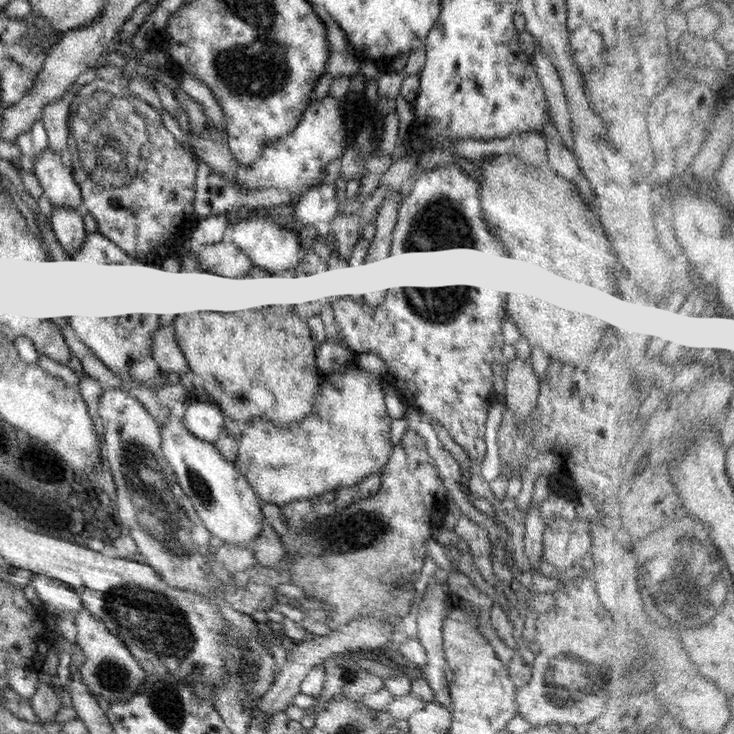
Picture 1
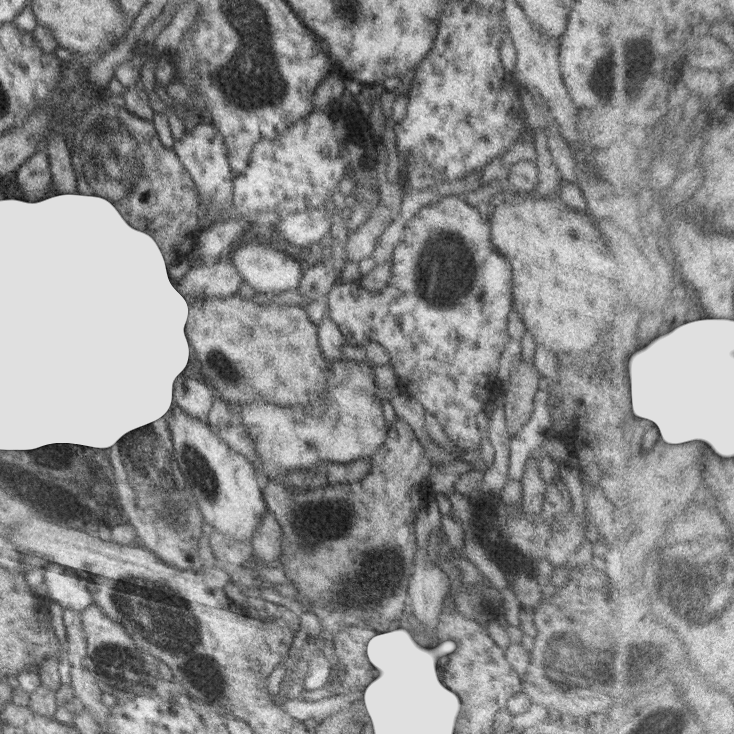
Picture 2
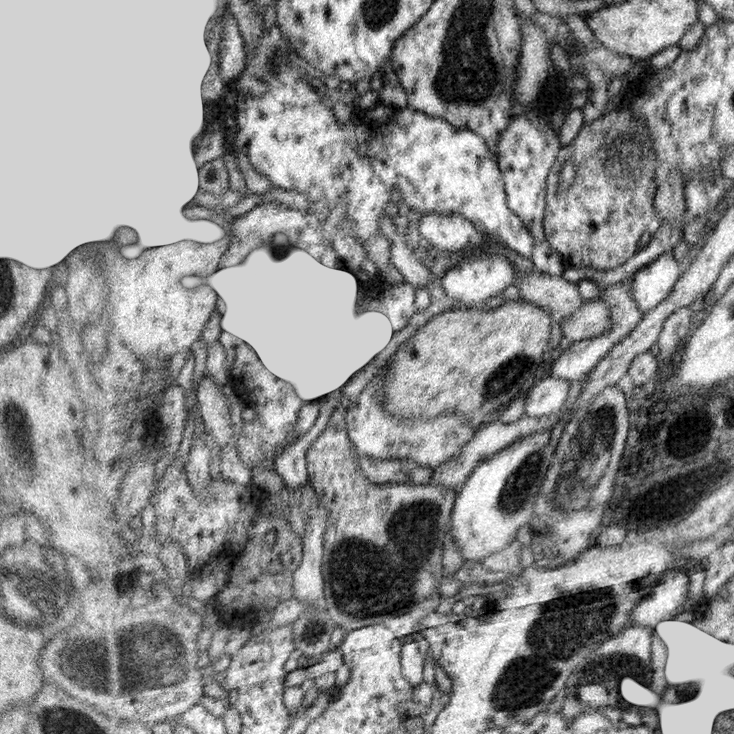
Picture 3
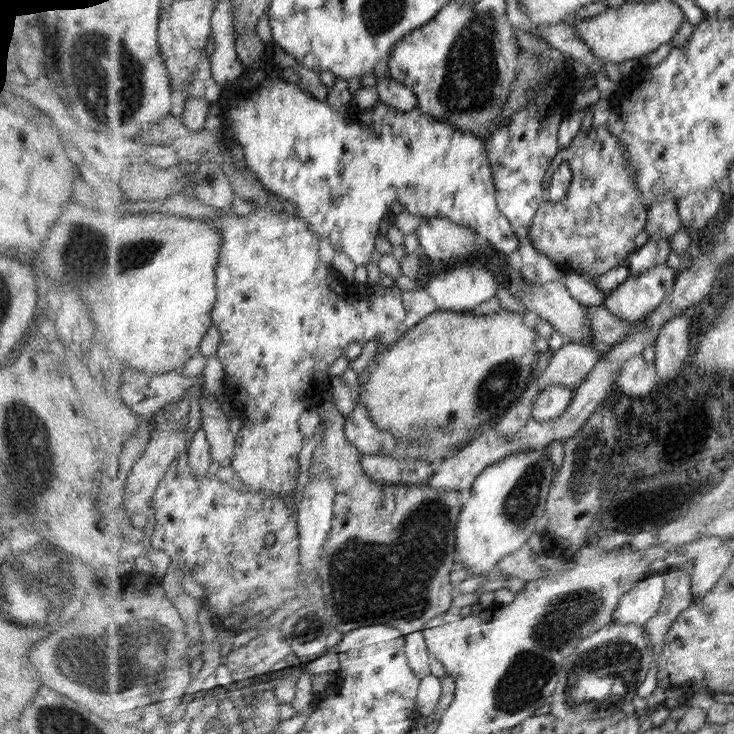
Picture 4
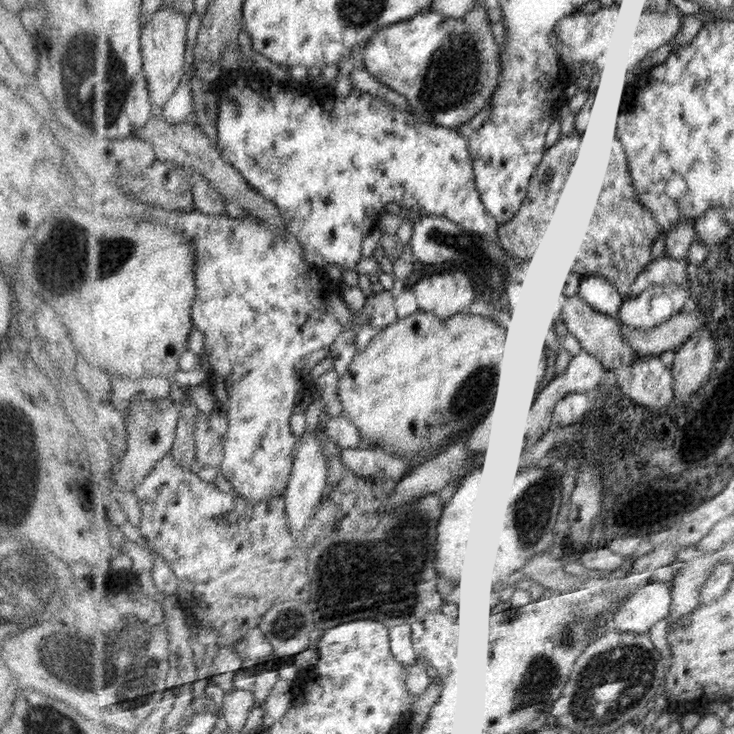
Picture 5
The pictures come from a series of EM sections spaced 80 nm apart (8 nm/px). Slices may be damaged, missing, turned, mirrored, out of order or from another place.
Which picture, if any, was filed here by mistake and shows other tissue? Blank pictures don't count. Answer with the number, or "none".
none

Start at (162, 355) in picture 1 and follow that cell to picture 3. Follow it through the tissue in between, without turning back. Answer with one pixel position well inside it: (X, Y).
(593, 318)

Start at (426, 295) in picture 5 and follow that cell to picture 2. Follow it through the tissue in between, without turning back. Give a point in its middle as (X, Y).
(265, 270)

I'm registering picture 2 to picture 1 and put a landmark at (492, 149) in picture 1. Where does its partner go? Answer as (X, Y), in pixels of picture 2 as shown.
(485, 177)

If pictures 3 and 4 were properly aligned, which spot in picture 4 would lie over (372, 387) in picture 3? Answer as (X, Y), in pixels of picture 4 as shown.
(371, 390)

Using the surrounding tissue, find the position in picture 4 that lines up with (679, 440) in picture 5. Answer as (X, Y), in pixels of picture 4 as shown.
(664, 437)

